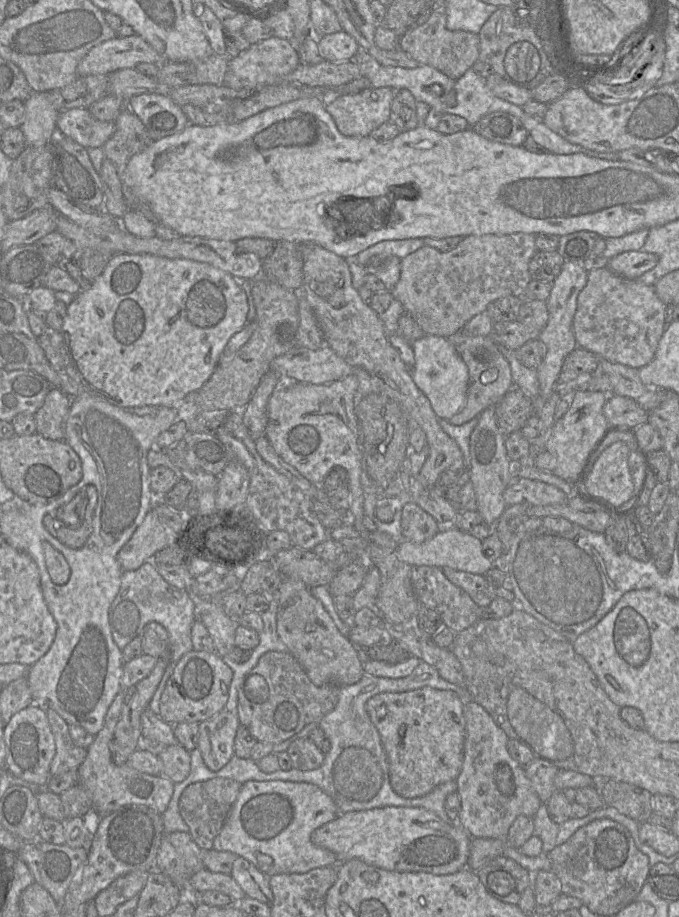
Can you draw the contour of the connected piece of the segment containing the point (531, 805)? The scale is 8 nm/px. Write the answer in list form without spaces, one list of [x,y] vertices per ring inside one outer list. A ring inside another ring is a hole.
[[[474,701],[463,705],[465,719],[464,758],[456,778],[461,809],[458,825],[471,838],[506,839],[518,816],[533,819],[542,804],[526,777],[524,767],[507,750],[508,737],[486,710]]]

